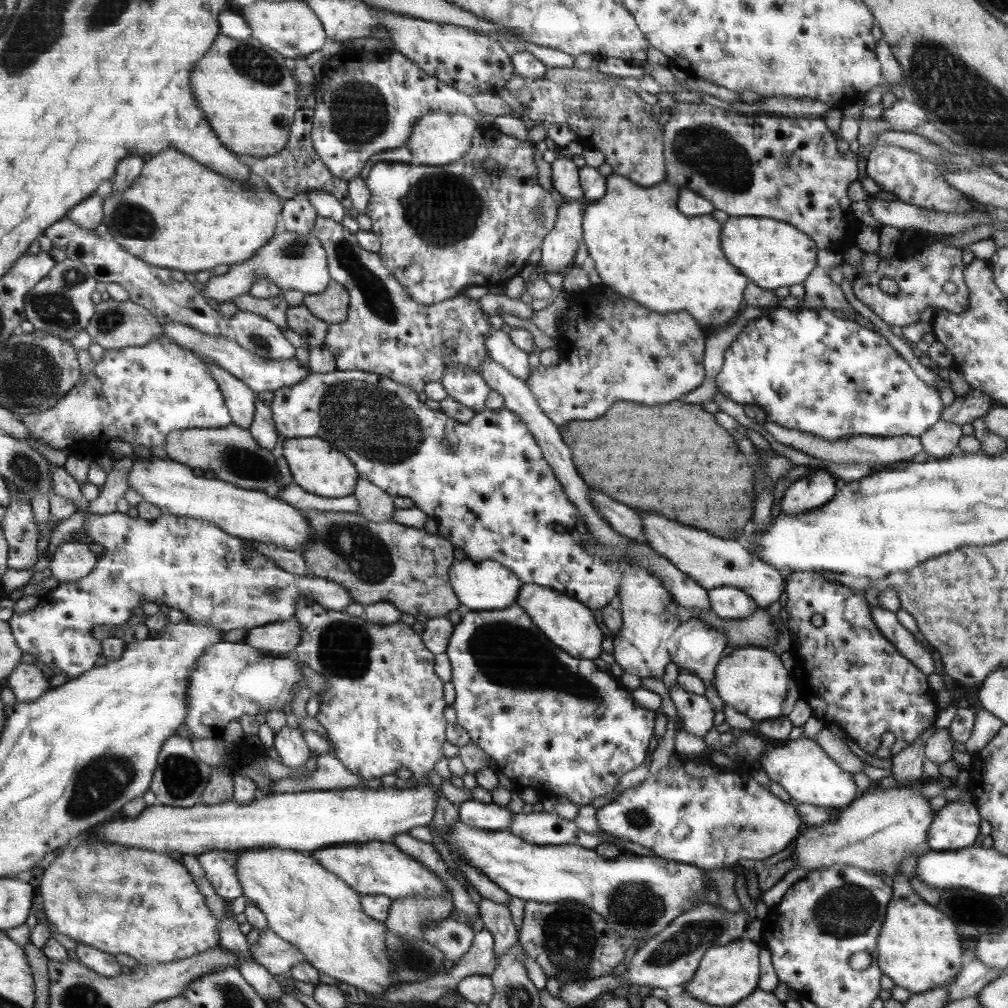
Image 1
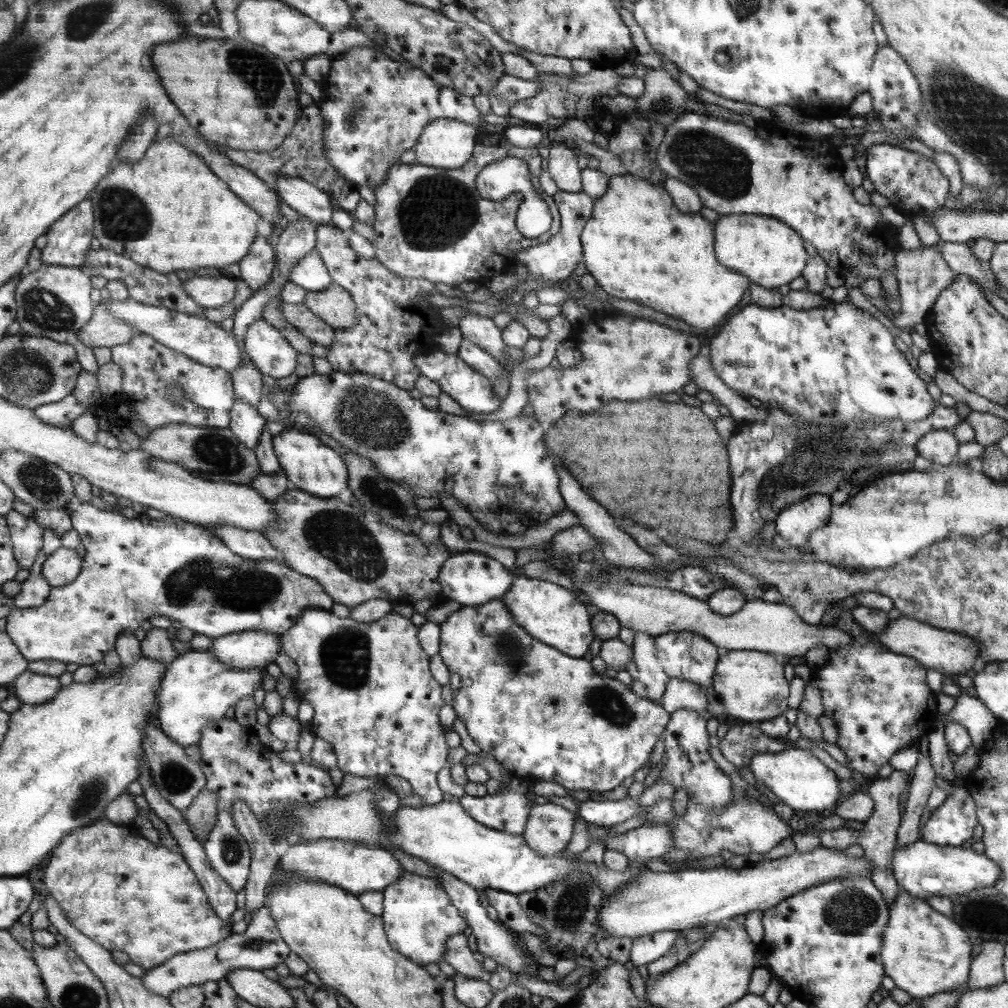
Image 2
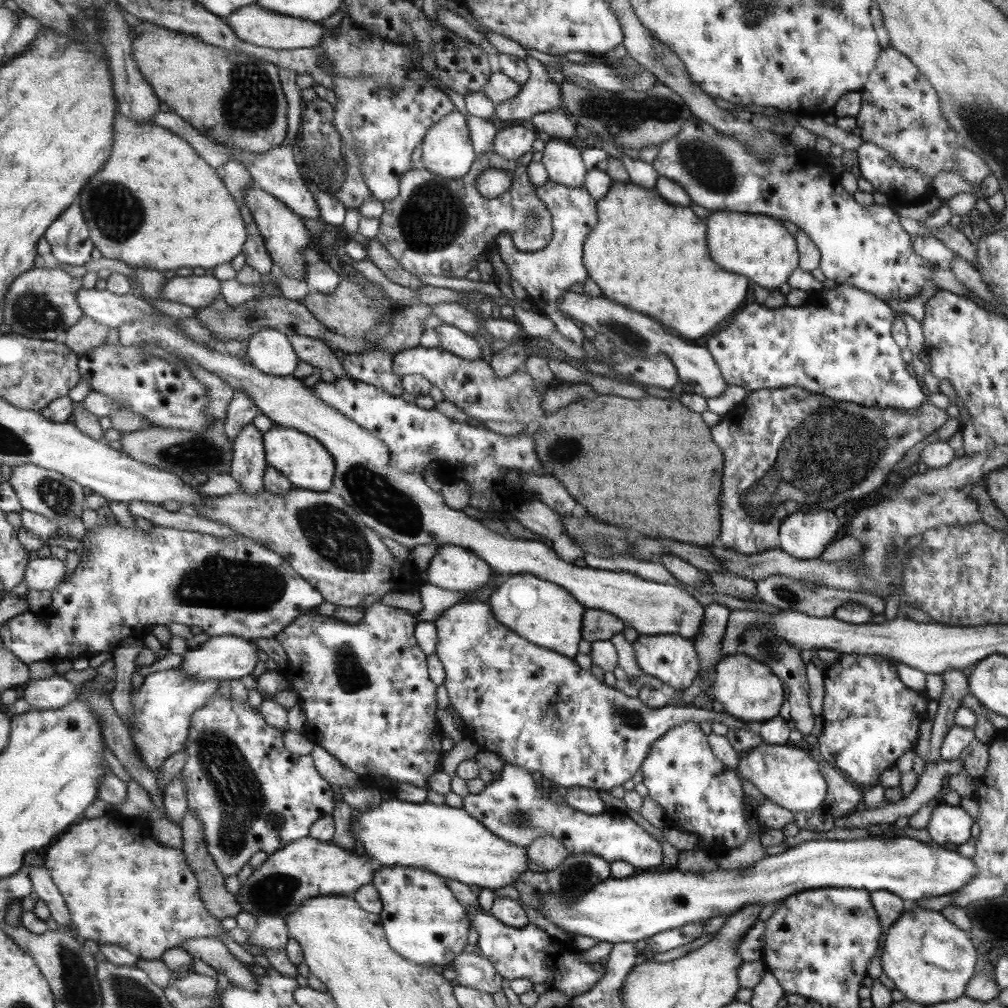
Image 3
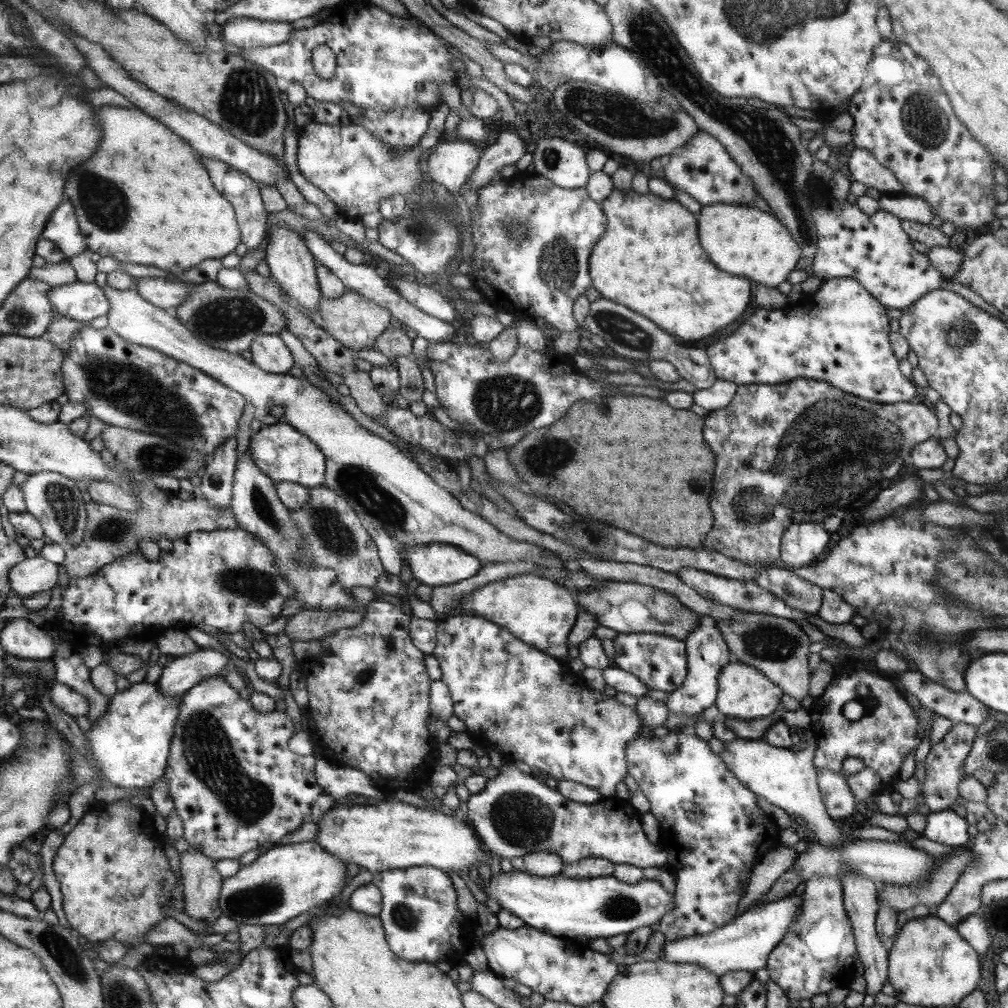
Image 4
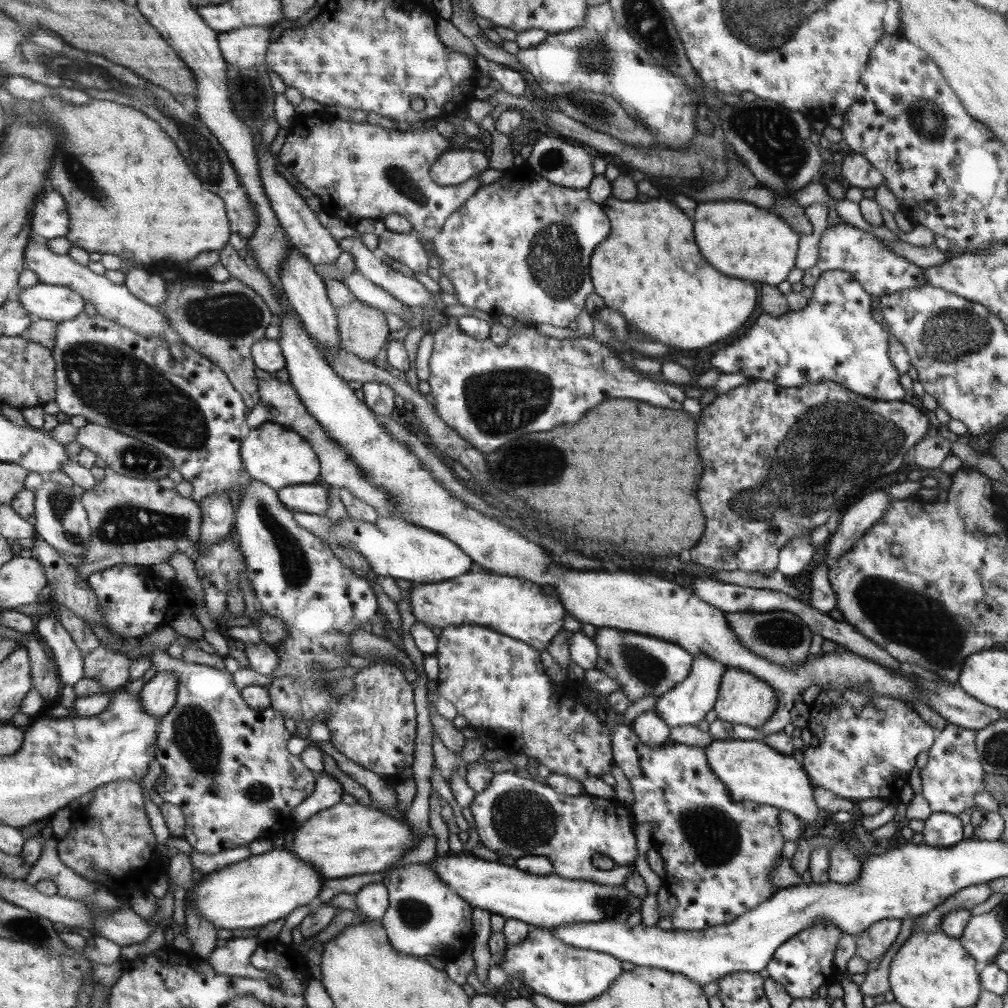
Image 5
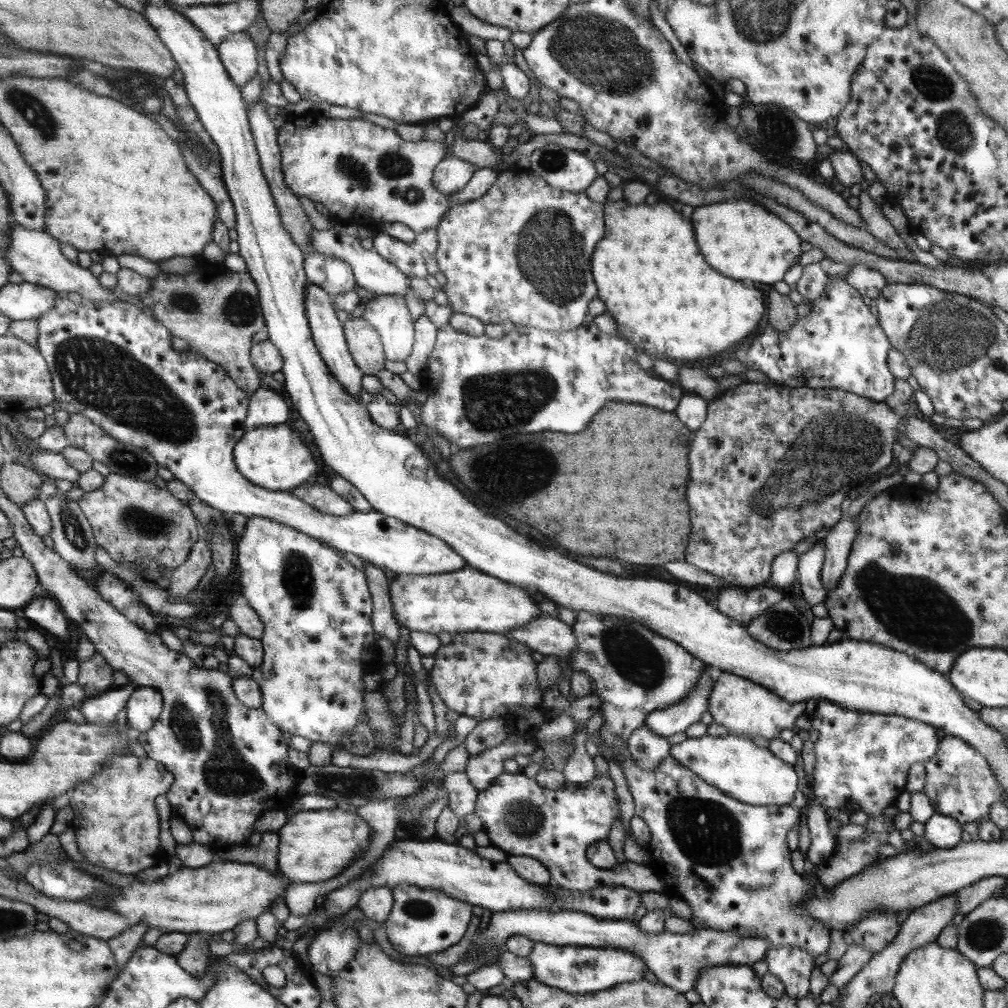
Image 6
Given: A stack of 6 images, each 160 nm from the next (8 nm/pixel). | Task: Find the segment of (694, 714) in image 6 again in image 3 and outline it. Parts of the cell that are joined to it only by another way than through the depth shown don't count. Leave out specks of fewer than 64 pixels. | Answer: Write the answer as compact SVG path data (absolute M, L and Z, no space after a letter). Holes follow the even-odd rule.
M711 603L703 608L703 628L699 636L691 640L696 644L698 656L700 656L701 670L698 677L707 677L712 673L713 665L717 665L725 656L721 652L720 639L725 632L729 609L725 605Z

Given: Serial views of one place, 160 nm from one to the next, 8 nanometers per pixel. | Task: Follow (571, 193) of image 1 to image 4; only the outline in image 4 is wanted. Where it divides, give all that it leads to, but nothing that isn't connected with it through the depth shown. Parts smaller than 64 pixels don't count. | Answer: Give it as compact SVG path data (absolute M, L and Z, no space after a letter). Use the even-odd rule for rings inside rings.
M560 137L539 139L531 163L536 175L566 190L584 189L590 178L585 152Z

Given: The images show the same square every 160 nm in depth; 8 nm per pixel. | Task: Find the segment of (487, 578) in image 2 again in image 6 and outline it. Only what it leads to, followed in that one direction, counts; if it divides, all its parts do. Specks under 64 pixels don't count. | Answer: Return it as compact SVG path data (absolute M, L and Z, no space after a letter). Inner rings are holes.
M59 294L62 296L55 302L55 306L49 310L49 312L45 312L43 314L43 318L38 319L38 331L39 331L39 338L38 338L38 344L37 347L39 347L41 354L44 354L44 357L46 358L46 361L48 362L48 367L52 371L52 379L54 384L54 390L56 393L56 400L59 402L59 405L61 406L61 409L65 410L69 414L73 413L81 413L85 416L88 416L97 426L100 426L109 436L112 436L113 438L116 438L117 441L121 442L125 445L135 446L135 448L139 448L143 451L147 451L149 455L151 455L155 461L156 464L159 466L159 468L167 469L172 474L172 478L175 480L181 481L185 486L188 486L194 493L195 496L198 496L203 504L206 506L209 506L211 508L214 508L215 510L221 511L223 514L226 513L227 515L230 514L241 514L241 516L246 517L261 517L261 518L269 518L269 519L275 519L277 522L284 523L285 526L292 527L293 530L301 531L301 534L306 534L309 536L309 538L314 538L319 540L319 542L325 544L325 546L333 549L333 550L341 550L345 552L351 552L351 554L355 554L355 556L361 558L365 562L371 563L373 566L377 566L377 568L380 568L383 570L391 570L391 572L394 573L413 573L416 575L434 575L434 574L443 574L443 573L455 573L456 570L463 569L465 566L467 566L467 563L464 561L463 558L461 558L461 555L458 555L456 551L452 549L448 545L448 543L445 543L442 539L437 538L435 535L431 535L426 531L417 530L417 527L409 526L408 524L401 522L400 519L397 518L389 518L388 515L381 514L377 511L367 511L363 513L358 513L353 511L351 514L346 514L345 516L341 515L330 515L325 514L324 512L317 510L316 508L313 508L312 506L309 506L309 503L303 502L300 498L295 498L293 496L293 493L290 493L288 491L272 491L272 490L265 490L264 487L257 486L254 483L251 483L236 469L235 465L235 458L233 457L232 450L235 448L235 445L238 441L240 441L240 438L244 436L244 432L246 430L243 430L243 420L246 420L245 418L245 412L248 412L247 408L247 395L245 394L244 390L241 390L240 387L236 385L236 383L233 382L232 378L229 378L228 371L224 369L224 367L220 367L217 363L213 364L213 362L205 360L204 356L197 356L197 352L187 352L187 354L183 354L183 352L175 352L173 348L171 348L171 336L169 336L169 331L166 327L164 327L160 322L157 322L155 319L152 318L152 316L147 312L143 312L142 310L139 310L139 308L136 308L134 305L129 304L127 302L119 302L119 304L101 304L101 303L95 303L93 301L85 301L83 300L80 304L75 304L73 300L69 300L69 298L66 298L65 295Z

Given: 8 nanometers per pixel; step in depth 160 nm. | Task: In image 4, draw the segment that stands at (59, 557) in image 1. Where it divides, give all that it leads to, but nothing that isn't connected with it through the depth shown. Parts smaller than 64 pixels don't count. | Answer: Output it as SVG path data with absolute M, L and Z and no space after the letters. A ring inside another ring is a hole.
M41 556L28 558L11 570L12 591L22 600L48 591L59 582L59 566Z

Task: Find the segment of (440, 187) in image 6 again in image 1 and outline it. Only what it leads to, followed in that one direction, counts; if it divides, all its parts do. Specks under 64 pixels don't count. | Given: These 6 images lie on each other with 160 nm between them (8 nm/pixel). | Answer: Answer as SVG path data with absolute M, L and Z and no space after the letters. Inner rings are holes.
M425 113L417 119L406 145L411 154L410 163L416 166L444 166L460 161L472 146L473 130L475 126L469 126L469 117L465 114Z

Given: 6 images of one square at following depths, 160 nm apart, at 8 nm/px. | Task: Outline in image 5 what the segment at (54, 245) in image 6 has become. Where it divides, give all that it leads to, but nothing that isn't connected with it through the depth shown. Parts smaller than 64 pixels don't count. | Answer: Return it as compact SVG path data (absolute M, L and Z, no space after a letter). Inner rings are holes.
M36 236L31 237L28 248L25 251L26 266L38 277L39 282L53 284L57 286L68 286L79 293L87 303L94 305L96 311L105 318L122 324L125 328L136 333L141 333L146 337L159 337L160 339L171 339L179 342L174 336L171 327L168 326L167 318L163 313L155 308L141 302L135 295L131 294L128 287L117 284L106 274L95 274L87 266L78 263L71 255L63 255L51 250L49 244Z

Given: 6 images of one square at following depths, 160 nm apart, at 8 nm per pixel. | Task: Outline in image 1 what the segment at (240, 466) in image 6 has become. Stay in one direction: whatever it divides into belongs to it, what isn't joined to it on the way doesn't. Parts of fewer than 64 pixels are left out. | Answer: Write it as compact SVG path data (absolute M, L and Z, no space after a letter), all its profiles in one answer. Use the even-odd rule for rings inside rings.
M322 438L284 439L278 453L286 460L290 480L309 494L323 498L339 498L351 495L355 488L355 481L359 475L354 463L342 451L337 451Z

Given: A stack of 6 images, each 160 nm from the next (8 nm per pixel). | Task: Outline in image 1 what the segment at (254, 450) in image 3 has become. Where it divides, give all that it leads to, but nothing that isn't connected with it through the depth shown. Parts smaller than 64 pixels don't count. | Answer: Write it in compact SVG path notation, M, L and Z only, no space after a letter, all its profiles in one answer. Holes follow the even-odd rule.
M201 358L201 361L208 366L212 377L217 381L217 386L220 386L221 394L224 394L224 403L228 407L232 424L248 429L254 421L255 393L246 383L229 374L223 367L217 366L215 362L206 358Z

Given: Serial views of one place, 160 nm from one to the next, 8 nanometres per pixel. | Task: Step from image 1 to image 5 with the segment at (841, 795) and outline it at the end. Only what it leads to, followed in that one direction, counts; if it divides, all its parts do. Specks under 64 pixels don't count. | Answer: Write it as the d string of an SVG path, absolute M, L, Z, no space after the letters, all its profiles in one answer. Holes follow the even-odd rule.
M732 738L713 740L702 750L712 773L725 784L725 788L731 792L732 799L739 802L749 800L757 804L773 806L779 811L786 810L794 814L803 825L821 824L823 813L813 802L812 780L799 761L798 754L781 754L761 740ZM834 847L828 850L829 866L827 880L829 883L852 884L860 877L861 859L854 857L845 847Z

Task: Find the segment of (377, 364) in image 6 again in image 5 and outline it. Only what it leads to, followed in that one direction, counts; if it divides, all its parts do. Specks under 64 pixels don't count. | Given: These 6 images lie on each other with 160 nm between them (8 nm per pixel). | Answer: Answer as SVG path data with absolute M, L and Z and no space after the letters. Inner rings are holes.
M355 300L349 307L336 309L336 318L339 320L340 348L371 363L381 350L381 346L386 343L387 334L390 333L381 312Z

